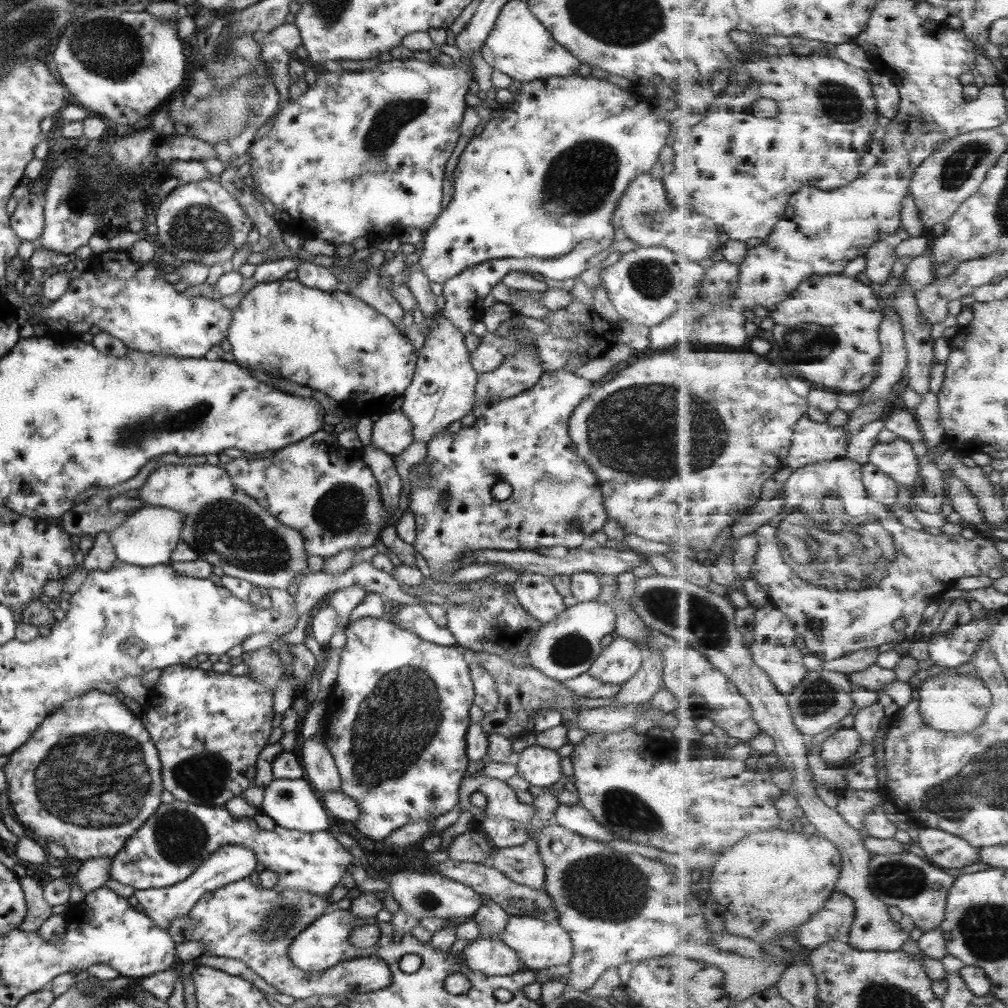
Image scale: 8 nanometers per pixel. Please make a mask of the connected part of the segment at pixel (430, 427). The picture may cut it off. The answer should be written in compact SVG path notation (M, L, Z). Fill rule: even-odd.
M442 314L430 326L429 334L416 355L414 373L409 387L402 395L403 403L399 410L411 424L413 442L426 443L433 434L457 420L461 421L472 412L479 373L471 366L464 335Z

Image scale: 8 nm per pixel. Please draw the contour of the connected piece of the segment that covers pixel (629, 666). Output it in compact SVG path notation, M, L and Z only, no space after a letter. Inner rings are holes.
M615 637L586 671L595 681L621 686L637 673L644 652L633 641Z

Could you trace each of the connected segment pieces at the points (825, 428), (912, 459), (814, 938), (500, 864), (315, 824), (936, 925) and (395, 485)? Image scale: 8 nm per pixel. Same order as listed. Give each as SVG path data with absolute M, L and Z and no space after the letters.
M805 415L795 428L787 464L791 471L797 471L811 463L825 463L845 457L849 452L851 437L847 426L813 422Z
M895 438L891 442L877 441L871 452L870 464L892 476L911 492L921 479L919 456L907 439Z
M833 892L825 908L797 928L797 939L811 952L833 940L847 942L855 916L857 908L853 899L845 893Z
M533 837L519 846L493 848L486 856L490 868L501 872L508 880L533 890L544 888L543 860L538 853L538 844Z
M303 778L296 779L271 779L263 787L263 799L259 807L260 812L273 820L274 824L299 830L299 832L328 831L331 823L325 814L318 793Z
M910 851L892 855L874 854L870 864L869 887L886 906L895 906L908 915L923 933L941 928L945 920L947 902L956 877L943 872L943 869L929 864Z
M367 445L360 450L362 462L371 470L372 476L378 484L380 497L386 509L390 511L397 507L401 481L395 471L393 457L373 446Z

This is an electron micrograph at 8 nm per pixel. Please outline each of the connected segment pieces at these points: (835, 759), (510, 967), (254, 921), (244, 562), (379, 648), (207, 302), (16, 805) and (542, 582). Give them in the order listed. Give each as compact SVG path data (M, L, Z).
M840 728L822 742L820 751L829 766L836 766L838 762L855 756L861 744L861 735L855 728Z
M477 937L462 952L462 959L471 972L480 972L485 976L507 976L525 970L517 955L498 938Z
M243 878L205 893L195 902L188 913L191 920L197 920L191 929L191 941L202 943L203 954L207 956L241 960L269 986L295 1001L310 996L365 994L387 988L390 985L390 970L376 956L343 960L319 974L303 972L290 963L287 948L293 938L333 907L329 904L329 896L319 897L291 889L275 893Z
M201 462L187 468L167 464L147 477L141 490L131 494L141 499L144 506L162 506L181 512L184 517L180 541L196 552L199 559L219 566L224 575L250 582L262 591L269 587L285 589L292 574L307 567L307 554L303 550L303 539L299 533L277 523L262 506L232 486L229 476L217 463Z
M360 618L350 620L344 627L345 644L342 648L336 650L339 657L337 663L337 676L329 688L329 695L325 701L323 725L322 725L322 741L328 748L334 765L338 770L340 778L339 791L344 792L345 796L352 798L358 808L356 819L352 820L355 830L365 836L367 840L383 840L389 836L391 832L401 828L409 822L419 822L426 818L436 817L445 814L457 804L458 786L461 777L466 771L468 760L466 757L465 733L468 727L469 715L468 708L473 702L473 687L467 662L463 659L463 655L459 653L456 646L437 646L426 640L417 638L412 632L399 628L391 621L379 618Z
M107 250L98 255L99 268L95 268L95 270L84 270L79 275L78 278L69 279L65 290L52 301L51 305L48 307L42 307L40 310L41 313L36 315L36 320L31 321L33 325L43 324L43 321L51 318L51 320L66 320L68 323L77 323L77 322L86 322L90 327L97 326L97 330L100 332L105 332L105 334L109 334L111 338L117 338L125 345L125 348L128 350L136 350L137 352L144 352L145 354L149 353L155 356L156 354L162 354L163 356L174 356L175 358L204 358L205 352L211 348L211 346L215 346L215 344L219 344L221 340L227 334L227 327L232 319L232 311L221 305L221 301L212 300L211 298L205 297L203 295L197 296L184 296L180 292L176 292L173 287L173 283L167 282L165 278L162 277L160 270L153 266L153 263L149 261L148 263L138 263L133 261L129 257L128 250L125 251L115 251L115 250Z
M92 689L87 694L74 696L71 700L64 702L53 714L46 716L25 741L25 744L22 744L9 755L9 761L4 764L3 768L10 810L13 810L17 822L27 833L33 832L35 836L45 840L46 844L49 841L62 844L66 848L68 856L78 858L80 861L95 857L112 857L116 852L119 852L125 841L155 812L155 809L161 803L159 795L163 787L157 749L149 740L148 732L141 726L139 717L133 716L132 711L113 694Z
M518 573L517 580L512 582L512 591L525 612L542 625L553 620L565 608L555 584L540 574Z

